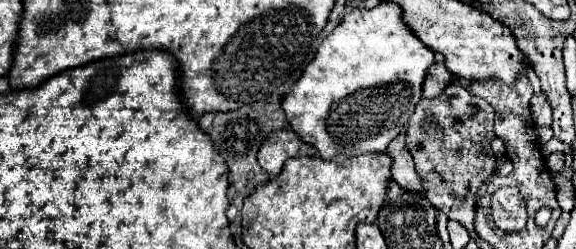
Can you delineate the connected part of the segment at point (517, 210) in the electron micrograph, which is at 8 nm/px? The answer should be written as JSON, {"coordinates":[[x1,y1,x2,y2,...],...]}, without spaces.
{"coordinates":[[499,188,491,196,491,214,495,224,505,232,517,232,527,222,525,202,517,188]]}

